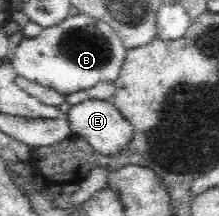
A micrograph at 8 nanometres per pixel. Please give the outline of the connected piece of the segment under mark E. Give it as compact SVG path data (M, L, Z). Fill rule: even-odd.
M85 100L68 111L68 122L74 136L83 139L103 156L115 156L134 137L133 125L121 114L111 100Z

